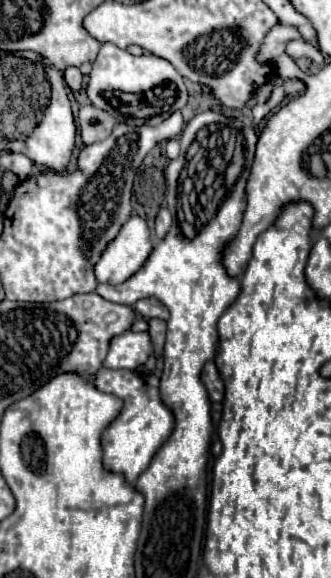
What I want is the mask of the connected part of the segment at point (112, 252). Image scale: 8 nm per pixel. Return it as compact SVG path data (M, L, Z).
M138 215L130 217L122 225L118 237L110 241L110 245L102 253L102 259L94 267L98 283L120 285L122 281L130 279L146 263L146 257L150 257L150 249L152 243L146 219Z

